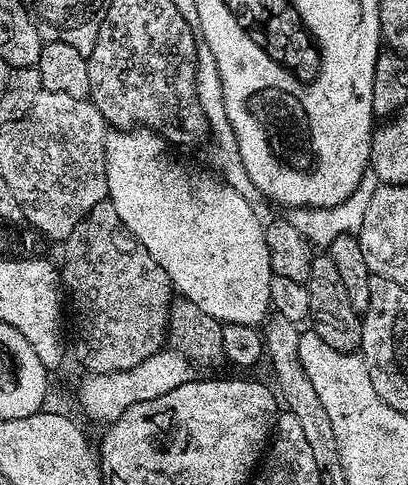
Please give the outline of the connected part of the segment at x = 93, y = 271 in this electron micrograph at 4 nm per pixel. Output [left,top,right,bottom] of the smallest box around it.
[59,199,175,373]

